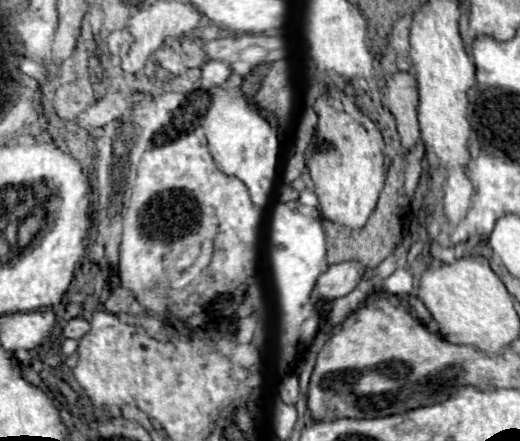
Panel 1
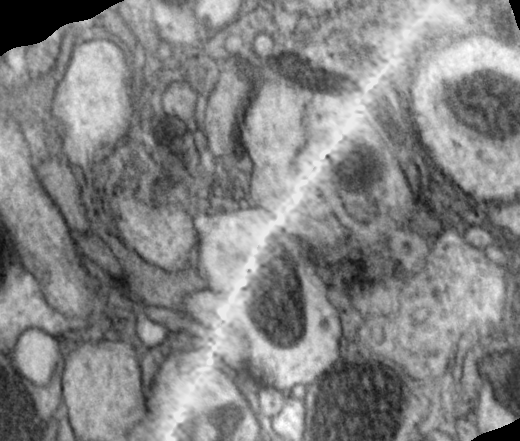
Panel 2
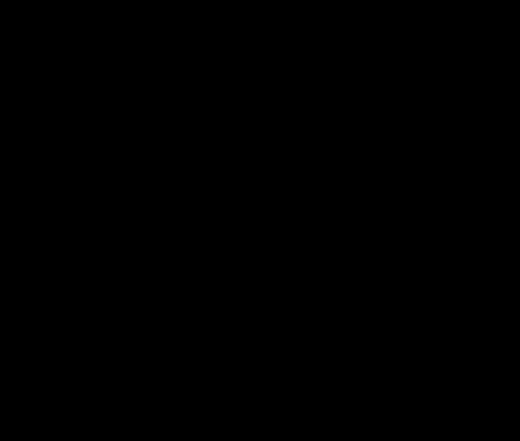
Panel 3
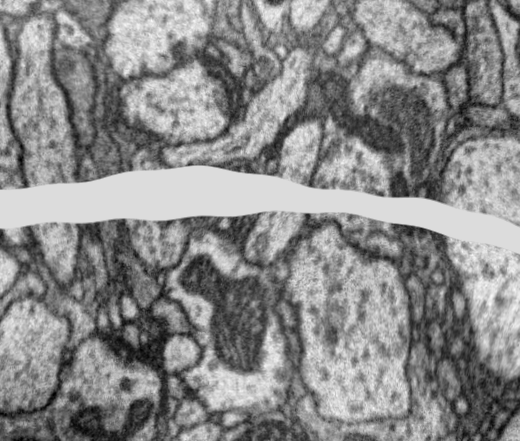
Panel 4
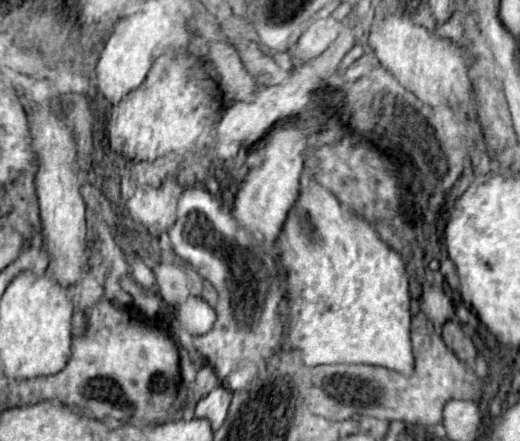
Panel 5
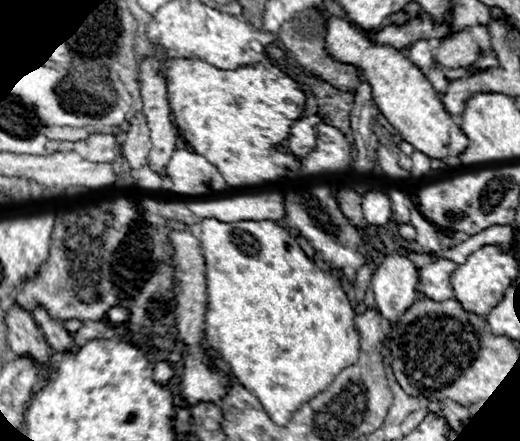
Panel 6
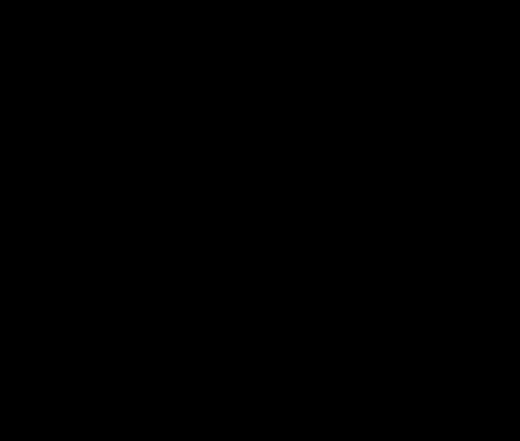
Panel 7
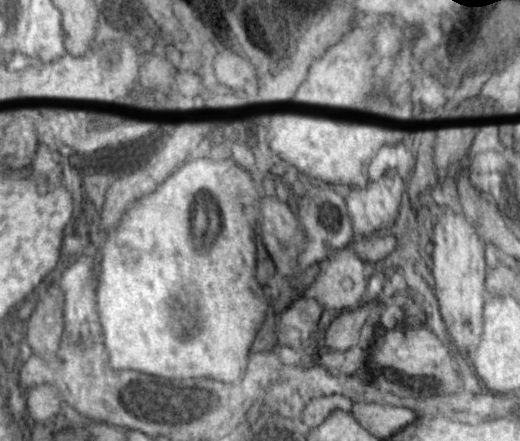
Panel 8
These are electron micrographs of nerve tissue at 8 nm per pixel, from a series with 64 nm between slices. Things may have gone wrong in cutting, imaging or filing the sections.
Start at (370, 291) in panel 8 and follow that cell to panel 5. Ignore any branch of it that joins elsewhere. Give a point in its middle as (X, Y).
(144, 277)

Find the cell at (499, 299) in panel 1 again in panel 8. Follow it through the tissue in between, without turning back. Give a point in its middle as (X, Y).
(506, 360)

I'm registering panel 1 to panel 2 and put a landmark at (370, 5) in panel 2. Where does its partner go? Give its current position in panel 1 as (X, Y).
(91, 84)

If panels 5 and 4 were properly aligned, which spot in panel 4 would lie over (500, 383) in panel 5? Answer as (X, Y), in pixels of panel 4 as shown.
(482, 420)

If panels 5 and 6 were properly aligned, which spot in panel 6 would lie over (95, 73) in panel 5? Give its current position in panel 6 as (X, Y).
(247, 27)

